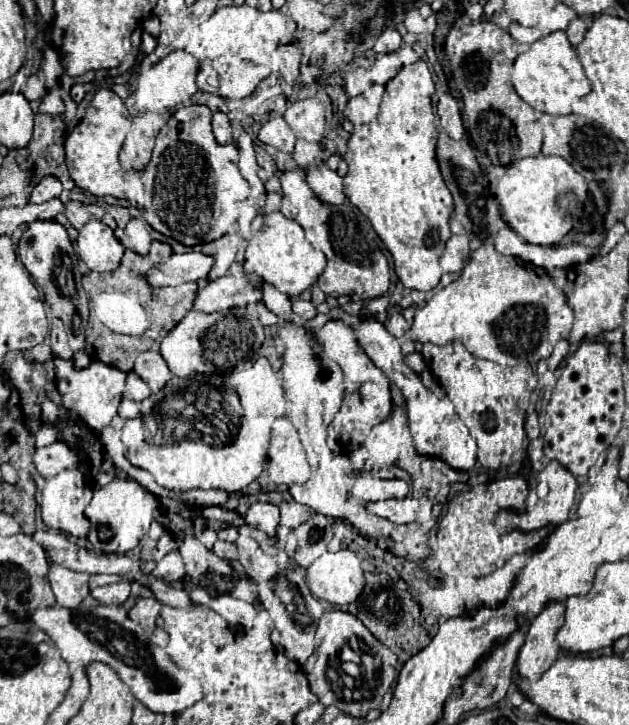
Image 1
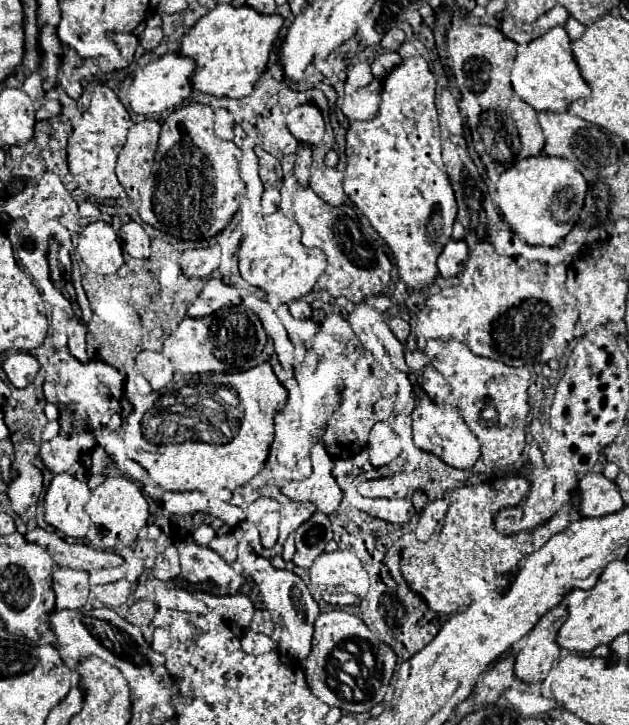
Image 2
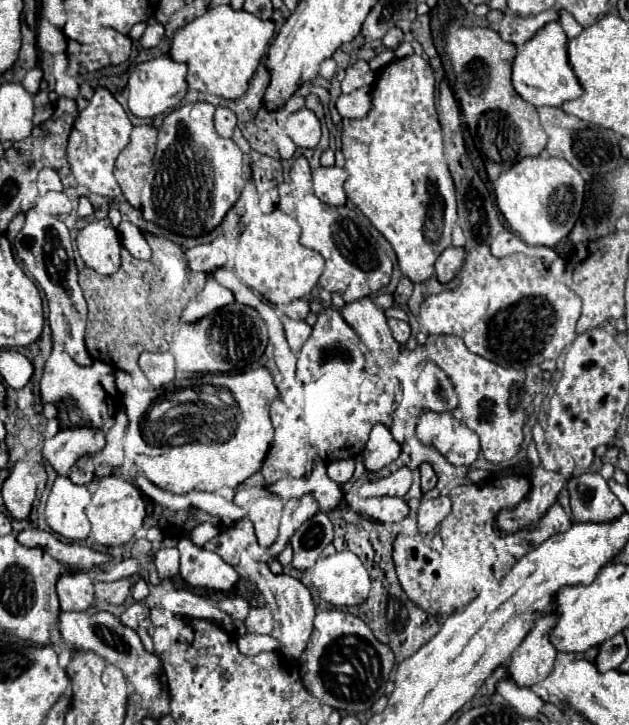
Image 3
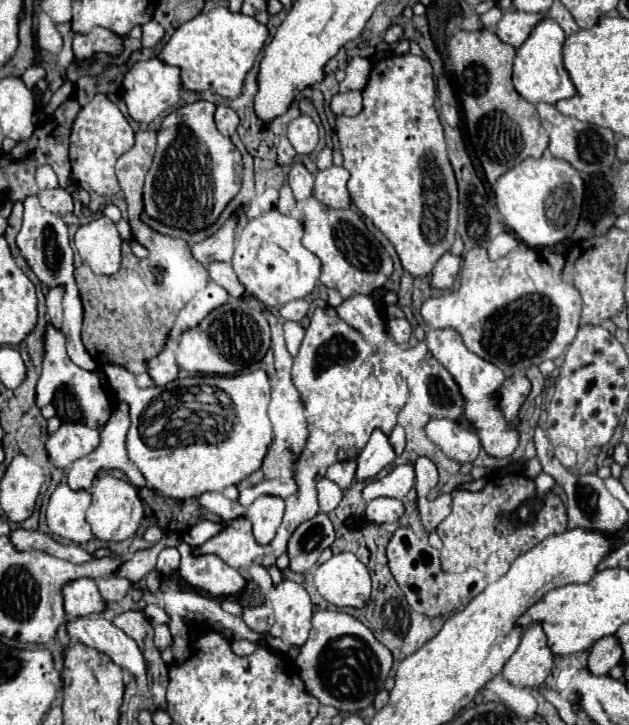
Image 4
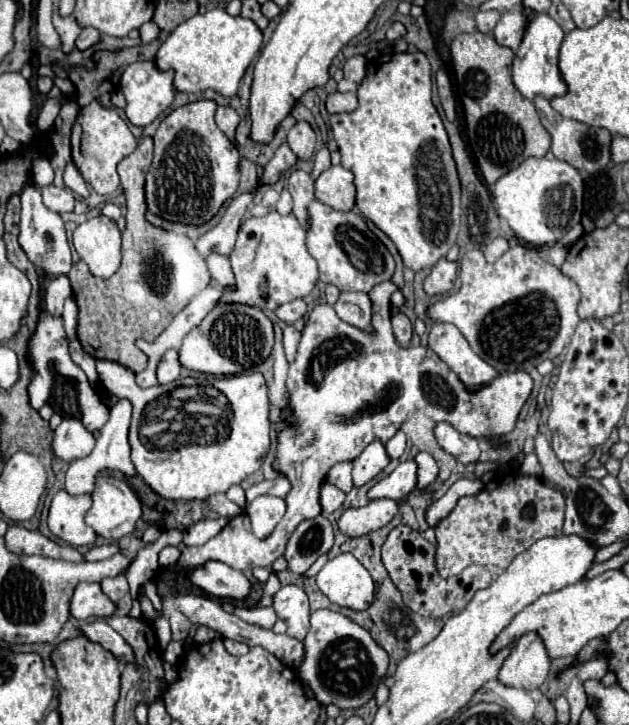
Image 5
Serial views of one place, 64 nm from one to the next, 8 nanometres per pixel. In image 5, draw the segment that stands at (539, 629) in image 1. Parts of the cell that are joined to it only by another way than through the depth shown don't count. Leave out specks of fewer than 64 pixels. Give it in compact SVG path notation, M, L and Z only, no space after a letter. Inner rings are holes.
M530 632L516 642L510 656L502 662L498 682L510 688L534 690L546 680L548 670L550 658L546 654L546 648L542 640Z

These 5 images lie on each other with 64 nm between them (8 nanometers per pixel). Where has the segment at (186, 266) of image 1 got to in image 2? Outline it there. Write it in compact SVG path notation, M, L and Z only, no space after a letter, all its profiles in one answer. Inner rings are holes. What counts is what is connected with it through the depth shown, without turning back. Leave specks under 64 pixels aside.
M214 244L208 248L188 248L180 256L180 264L186 276L208 278L220 266L220 246Z

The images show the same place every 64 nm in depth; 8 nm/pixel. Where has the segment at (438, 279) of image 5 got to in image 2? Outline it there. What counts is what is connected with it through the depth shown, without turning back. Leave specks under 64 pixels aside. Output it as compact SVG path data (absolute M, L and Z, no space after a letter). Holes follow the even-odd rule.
M448 242L448 246L438 256L436 268L442 278L458 276L464 268L464 262L468 258L468 246L464 242Z

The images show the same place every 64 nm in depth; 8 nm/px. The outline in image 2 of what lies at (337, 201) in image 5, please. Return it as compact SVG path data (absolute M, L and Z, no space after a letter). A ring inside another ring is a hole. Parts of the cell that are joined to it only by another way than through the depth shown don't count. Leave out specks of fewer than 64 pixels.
M318 166L312 170L310 178L310 188L320 196L330 206L340 206L344 202L344 172L338 168L328 168L328 166Z

